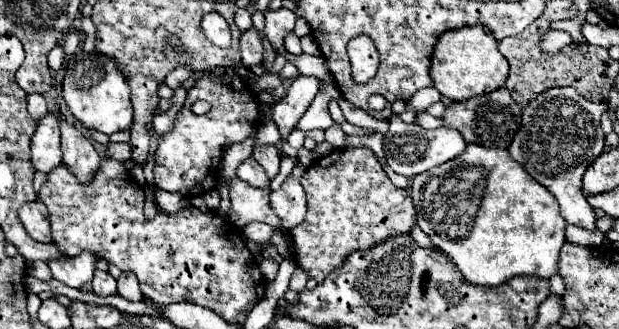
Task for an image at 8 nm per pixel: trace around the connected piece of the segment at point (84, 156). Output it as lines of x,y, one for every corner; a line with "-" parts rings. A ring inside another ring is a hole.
60,111
56,113
62,133
62,163
84,183
94,175
94,169
98,169
100,157
92,147
90,139
74,123
70,123

